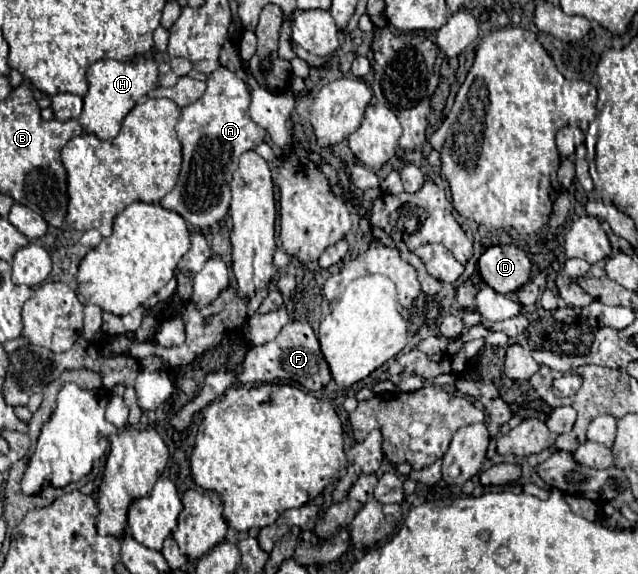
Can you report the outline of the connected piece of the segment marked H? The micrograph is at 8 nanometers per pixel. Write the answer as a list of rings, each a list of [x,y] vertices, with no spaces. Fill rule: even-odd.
[[[134,56],[132,60],[100,60],[88,70],[88,94],[84,96],[84,110],[78,118],[84,132],[96,134],[102,140],[112,140],[120,132],[122,118],[140,102],[152,88],[158,86],[158,62],[148,56]]]

